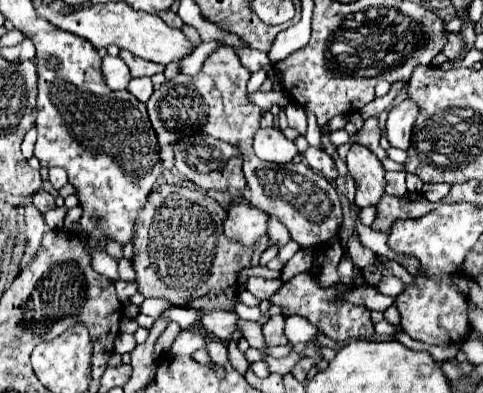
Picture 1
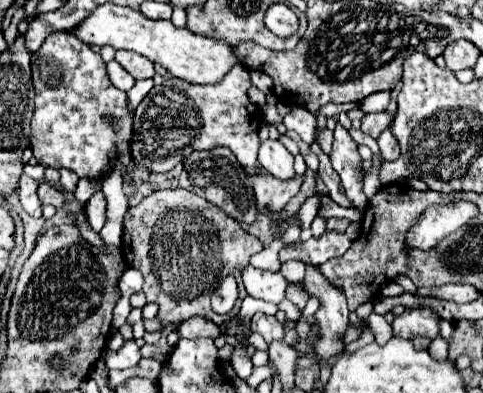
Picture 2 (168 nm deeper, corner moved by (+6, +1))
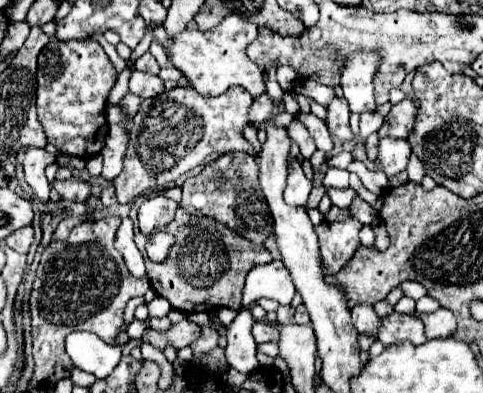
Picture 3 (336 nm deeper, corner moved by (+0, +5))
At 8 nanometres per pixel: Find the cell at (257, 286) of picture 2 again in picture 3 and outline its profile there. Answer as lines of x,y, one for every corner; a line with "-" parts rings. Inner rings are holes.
273,261
249,271
241,305
247,307
261,297
273,299
281,305
291,305
293,295
295,285
291,281
291,273
287,273
287,267
281,261

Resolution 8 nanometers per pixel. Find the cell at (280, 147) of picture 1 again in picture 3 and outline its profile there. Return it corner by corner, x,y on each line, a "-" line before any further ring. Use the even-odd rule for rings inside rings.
289,159
289,177
287,177
287,187
283,191
283,197
287,205
291,207
305,207
309,193
311,193
311,181
305,177
301,165
297,159

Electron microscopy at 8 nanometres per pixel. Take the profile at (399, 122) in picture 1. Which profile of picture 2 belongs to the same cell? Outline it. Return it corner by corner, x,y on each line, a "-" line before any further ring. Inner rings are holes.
385,129
385,133
381,133
381,137
377,139
377,143
381,147
381,153
383,153
385,161
395,161
397,159
399,149
397,149
397,139
393,137
391,129

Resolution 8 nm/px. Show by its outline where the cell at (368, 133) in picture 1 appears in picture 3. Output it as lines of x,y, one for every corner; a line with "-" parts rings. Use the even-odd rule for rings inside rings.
405,97
401,103
393,105
389,115
385,117
383,127
379,129
379,137
391,135
397,139
407,139
415,125
415,113
417,113
415,101
411,97

